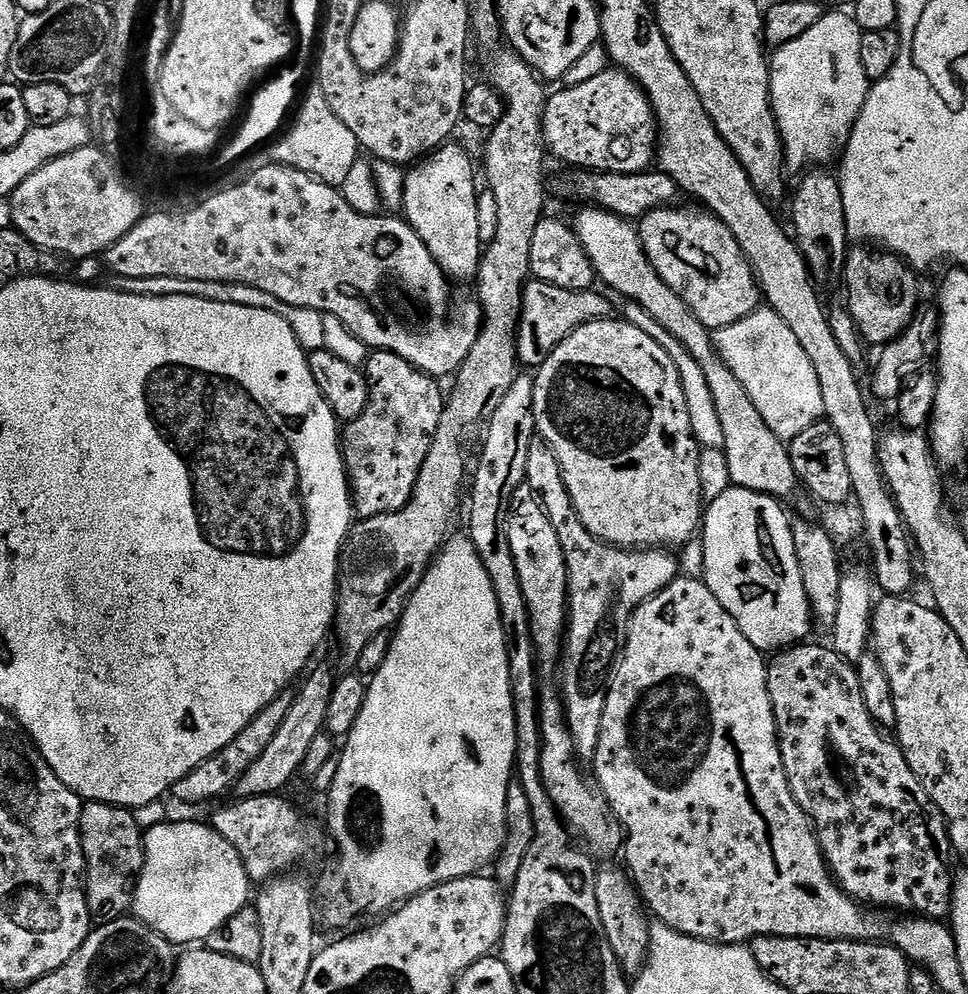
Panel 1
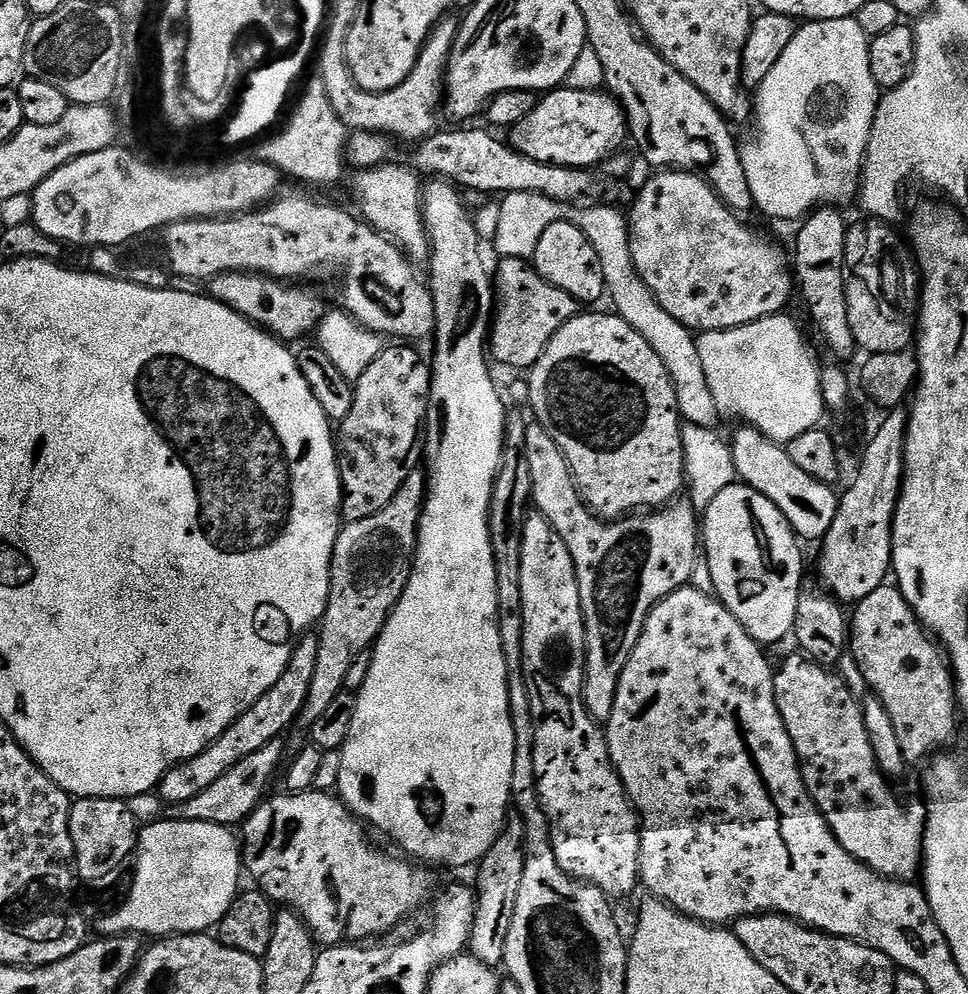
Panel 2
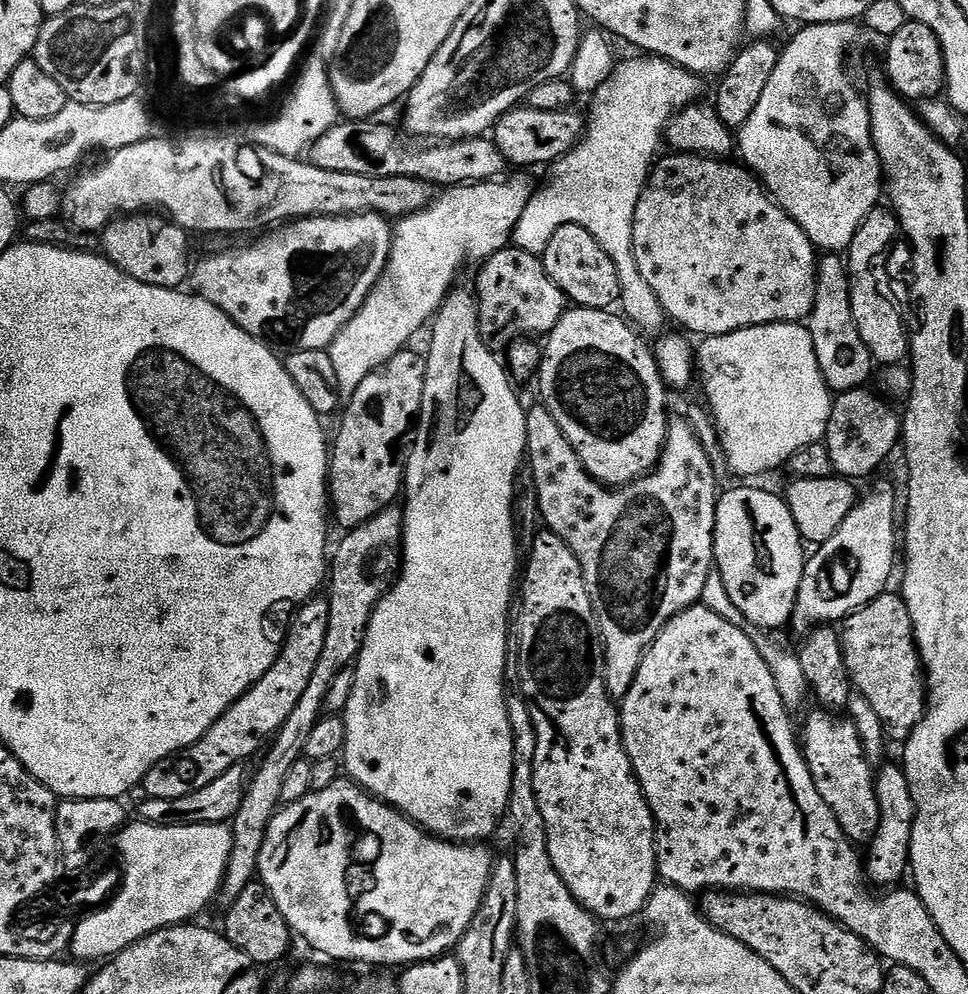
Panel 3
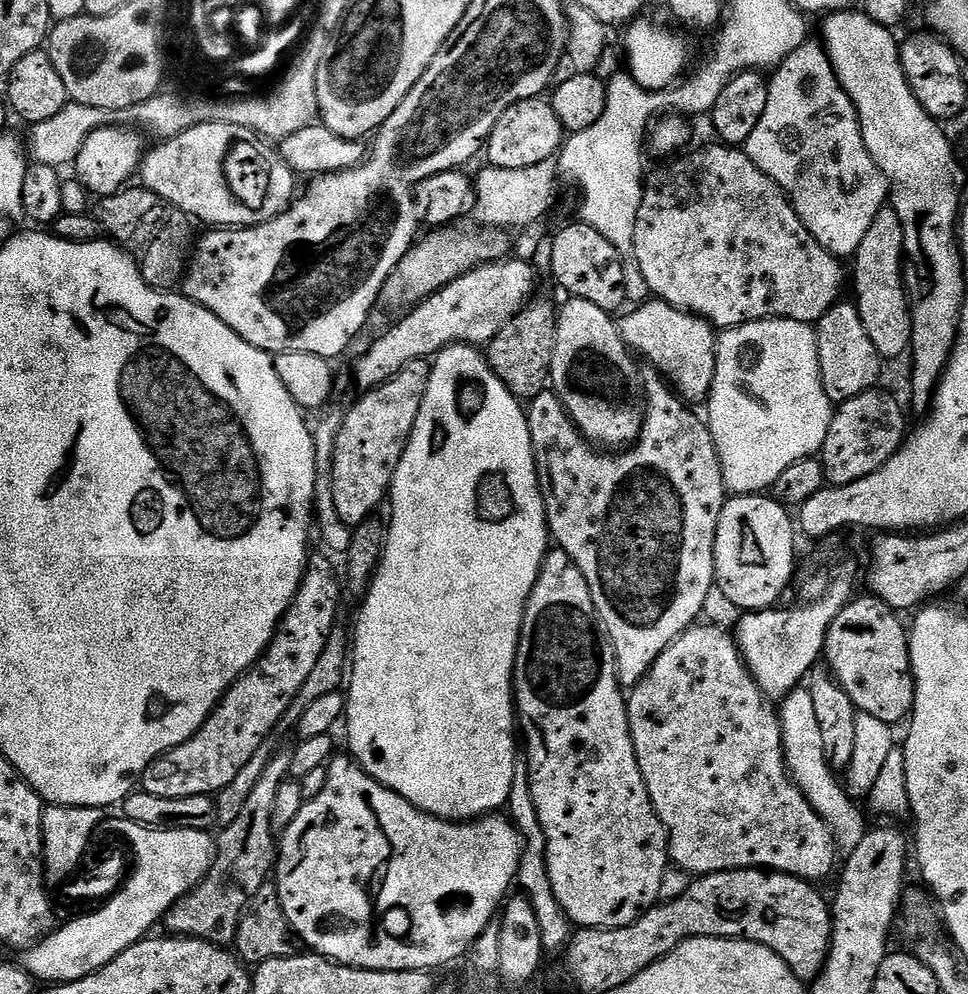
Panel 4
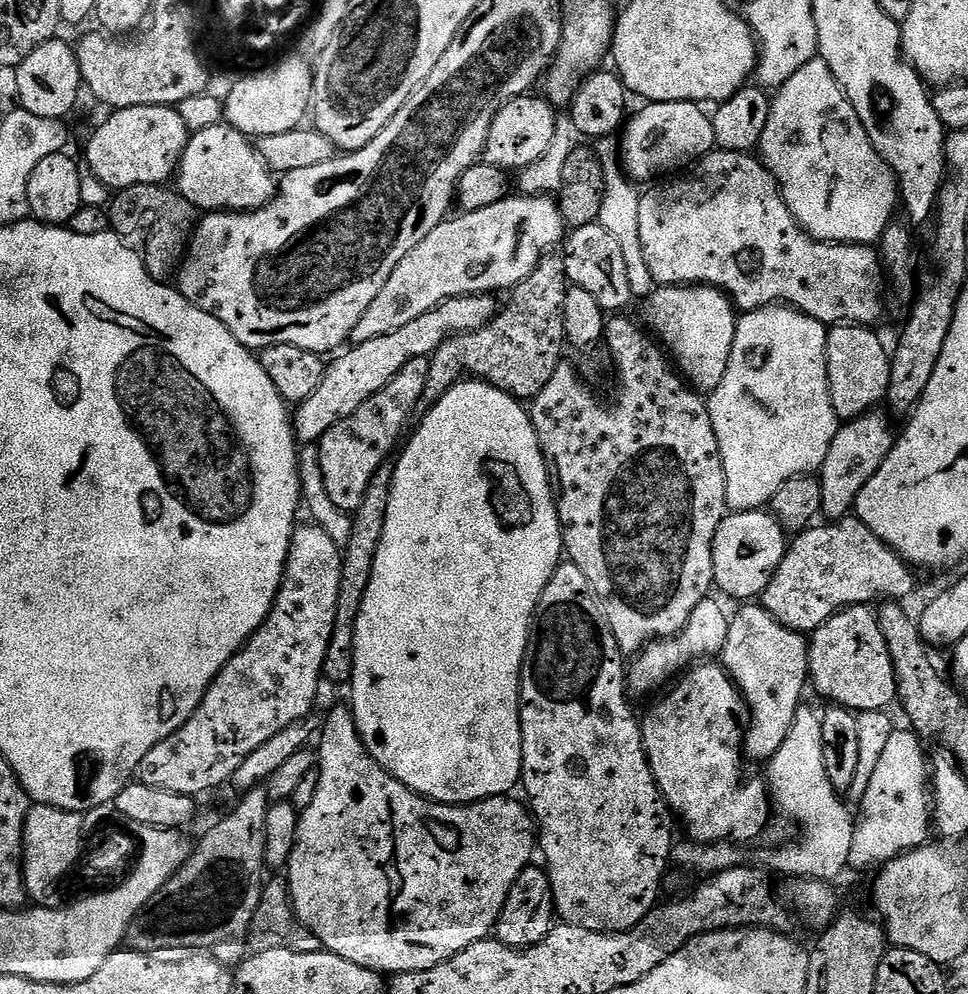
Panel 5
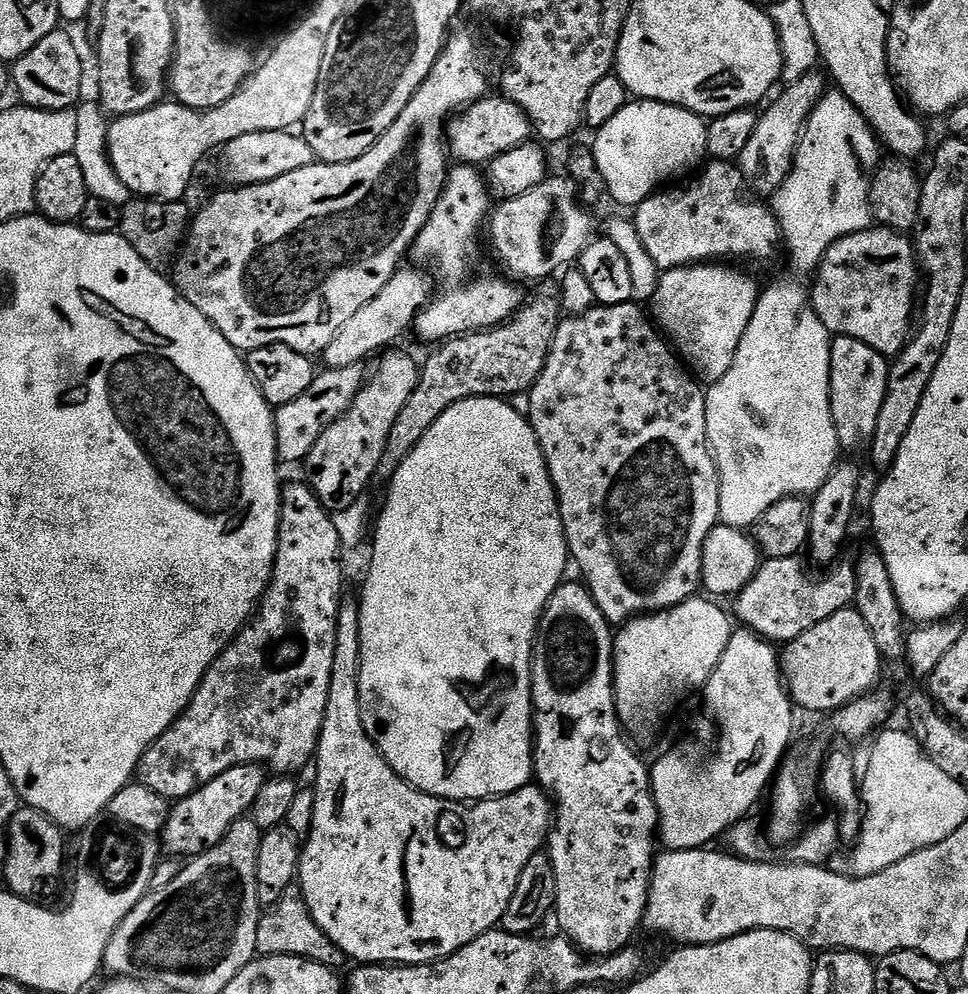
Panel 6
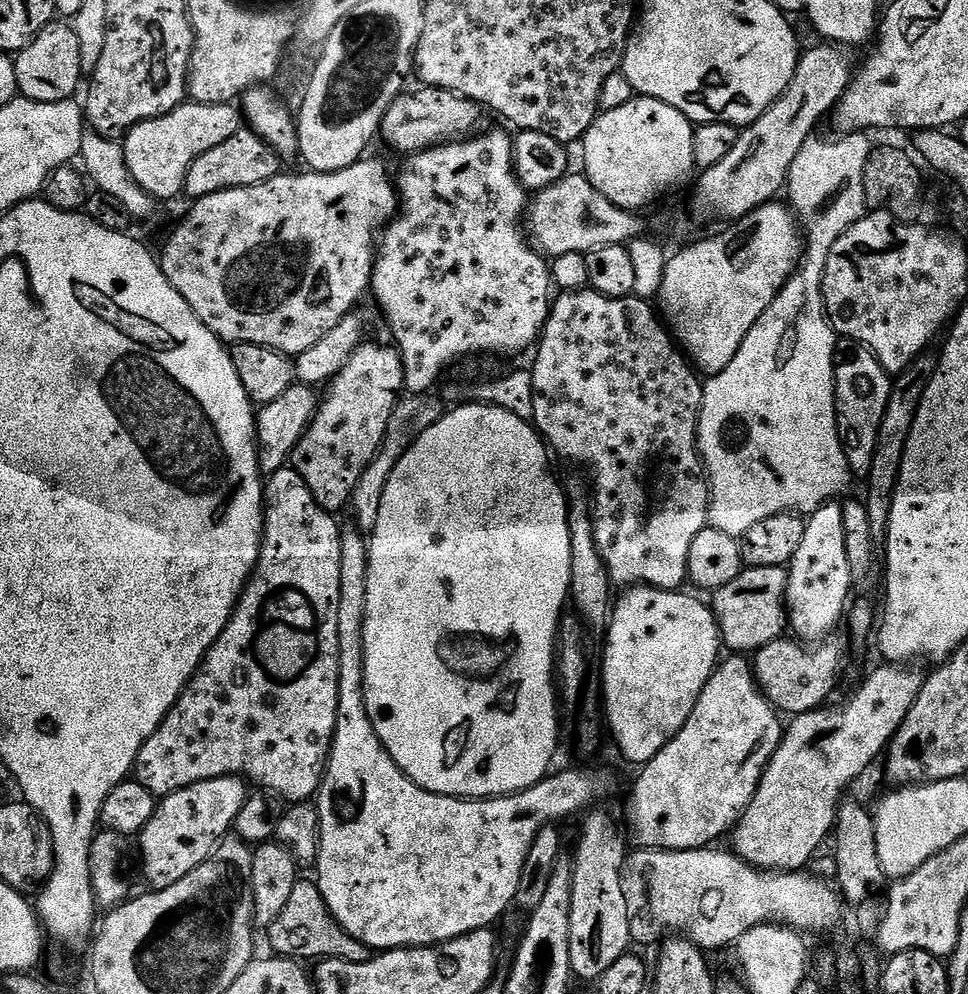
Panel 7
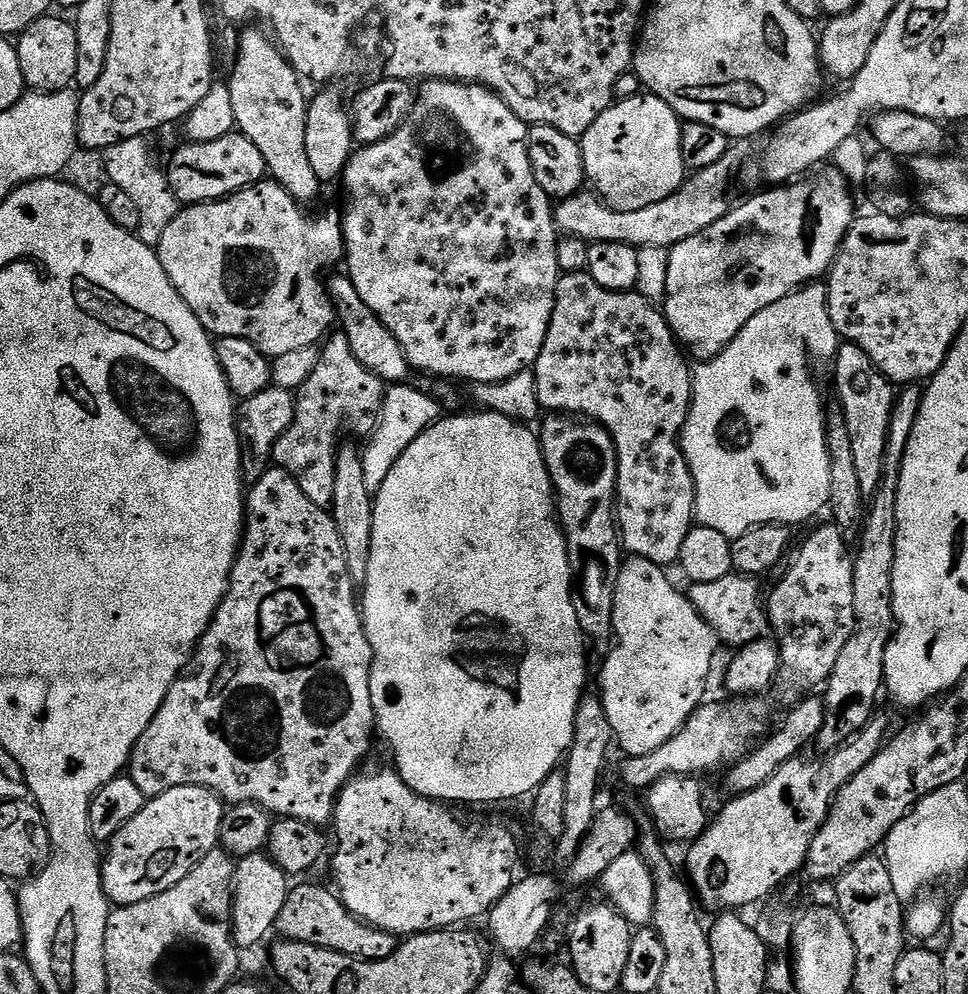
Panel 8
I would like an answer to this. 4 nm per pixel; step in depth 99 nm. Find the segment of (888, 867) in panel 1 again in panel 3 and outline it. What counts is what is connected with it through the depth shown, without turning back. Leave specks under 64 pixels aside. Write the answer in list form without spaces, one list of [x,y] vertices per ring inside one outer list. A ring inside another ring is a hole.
[[[827,710],[815,711],[809,714],[804,732],[802,728],[804,761],[808,763],[814,786],[818,786],[818,794],[822,794],[826,806],[830,806],[834,818],[838,818],[838,826],[849,840],[871,841],[880,821],[880,807],[876,797],[874,768],[864,753],[858,730],[852,725],[851,719],[843,715]]]

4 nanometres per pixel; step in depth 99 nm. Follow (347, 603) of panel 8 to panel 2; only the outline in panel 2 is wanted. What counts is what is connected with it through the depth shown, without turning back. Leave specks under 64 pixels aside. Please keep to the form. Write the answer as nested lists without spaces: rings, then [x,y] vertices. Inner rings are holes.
[[[304,634],[299,637],[299,640],[300,645],[295,645],[292,648],[292,657],[282,674],[282,678],[278,678],[278,682],[274,682],[274,686],[270,686],[270,690],[266,694],[262,694],[262,698],[258,698],[258,702],[254,702],[254,706],[250,706],[250,710],[246,710],[246,714],[239,716],[209,748],[202,750],[202,754],[198,754],[193,760],[183,764],[174,765],[160,779],[158,795],[165,805],[171,806],[182,802],[190,802],[190,798],[202,794],[202,790],[206,790],[206,786],[211,786],[213,782],[218,782],[218,778],[222,778],[222,774],[226,774],[226,770],[230,770],[242,758],[254,754],[254,750],[262,750],[262,746],[266,746],[271,740],[281,739],[285,735],[283,732],[291,724],[295,725],[299,721],[300,712],[303,710],[306,702],[306,694],[310,694],[310,681],[314,679],[314,666],[318,662],[318,639],[315,635]]]

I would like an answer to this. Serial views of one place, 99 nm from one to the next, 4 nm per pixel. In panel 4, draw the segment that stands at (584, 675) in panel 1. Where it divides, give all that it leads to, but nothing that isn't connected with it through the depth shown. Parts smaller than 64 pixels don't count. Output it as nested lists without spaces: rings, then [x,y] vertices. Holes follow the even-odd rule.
[[[648,366],[643,369],[644,381],[644,425],[640,431],[640,438],[635,444],[623,449],[605,454],[598,450],[597,445],[591,444],[586,437],[579,432],[576,424],[570,418],[570,414],[562,406],[562,402],[556,393],[551,390],[540,392],[530,400],[526,408],[528,429],[530,430],[530,442],[536,455],[536,473],[540,479],[540,492],[544,496],[544,505],[548,515],[548,530],[553,541],[558,543],[559,551],[570,554],[574,566],[582,570],[586,578],[586,586],[590,586],[592,601],[596,607],[596,613],[600,615],[600,622],[604,625],[610,642],[614,646],[616,655],[616,673],[620,679],[620,687],[631,690],[654,666],[658,654],[666,650],[666,646],[673,644],[685,630],[693,627],[701,619],[706,596],[716,583],[716,563],[714,562],[714,542],[718,530],[718,518],[724,509],[726,489],[724,487],[724,475],[718,458],[718,450],[714,446],[714,438],[710,434],[707,423],[695,416],[693,409],[685,404],[675,391],[666,383],[663,376],[655,368]]]

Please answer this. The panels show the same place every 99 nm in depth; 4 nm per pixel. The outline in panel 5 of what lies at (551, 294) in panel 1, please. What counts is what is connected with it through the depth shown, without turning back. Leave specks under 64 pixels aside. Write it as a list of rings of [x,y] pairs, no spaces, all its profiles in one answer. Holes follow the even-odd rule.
[[[492,294],[453,296],[445,304],[439,304],[434,310],[422,314],[422,318],[414,318],[414,322],[402,326],[402,330],[394,334],[382,334],[382,338],[370,338],[370,342],[352,344],[352,352],[340,354],[345,356],[337,355],[337,360],[325,367],[322,382],[318,382],[318,390],[314,390],[310,398],[295,405],[291,422],[297,441],[301,445],[317,443],[326,430],[330,430],[330,426],[338,426],[338,422],[342,422],[342,418],[350,418],[350,414],[354,414],[362,402],[374,398],[374,394],[386,387],[396,377],[398,370],[406,366],[406,362],[414,362],[414,358],[423,356],[430,357],[449,336],[486,327],[498,313],[496,300],[497,297]]]

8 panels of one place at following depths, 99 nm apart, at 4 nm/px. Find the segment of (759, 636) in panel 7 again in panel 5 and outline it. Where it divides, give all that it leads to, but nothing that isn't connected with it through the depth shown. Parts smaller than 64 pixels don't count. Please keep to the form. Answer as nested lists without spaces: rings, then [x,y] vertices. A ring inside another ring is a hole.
[[[849,514],[840,520],[817,523],[805,532],[795,533],[784,549],[784,557],[762,597],[762,607],[783,628],[801,634],[811,634],[821,628],[829,618],[845,608],[868,606],[875,602],[904,602],[916,588],[913,569],[905,564],[887,544],[883,544],[856,515]]]

